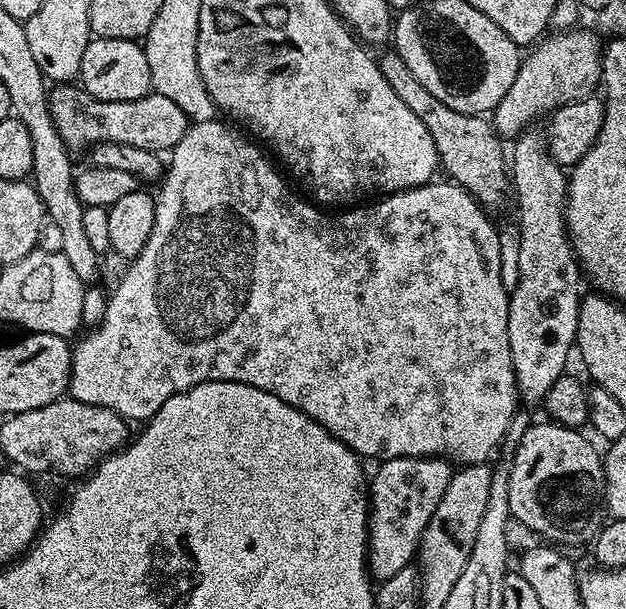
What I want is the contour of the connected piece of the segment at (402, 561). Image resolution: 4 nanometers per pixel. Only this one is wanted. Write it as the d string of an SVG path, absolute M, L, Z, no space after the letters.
M394 458L376 465L375 475L369 478L369 513L367 516L367 573L376 583L397 576L401 568L412 565L416 557L419 541L423 538L425 528L449 488L453 466L445 458Z

